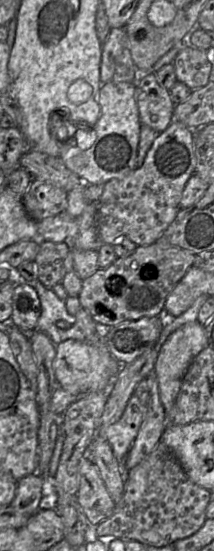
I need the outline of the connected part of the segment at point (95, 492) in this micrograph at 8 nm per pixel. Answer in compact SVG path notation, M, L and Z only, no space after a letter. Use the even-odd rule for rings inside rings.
M88 457L79 465L80 484L77 501L93 526L109 518L115 510L115 503L102 480L98 467Z

